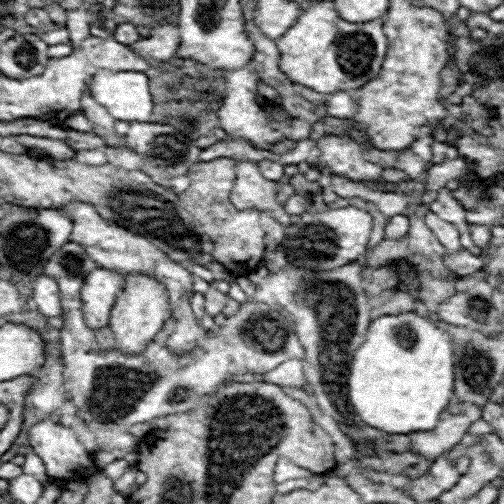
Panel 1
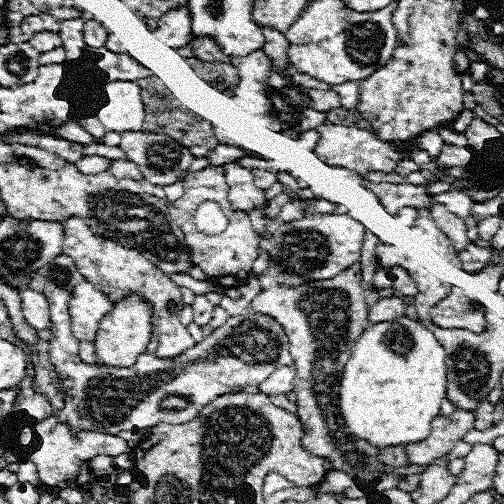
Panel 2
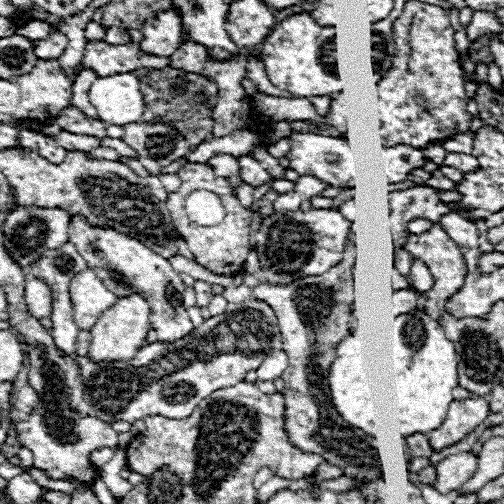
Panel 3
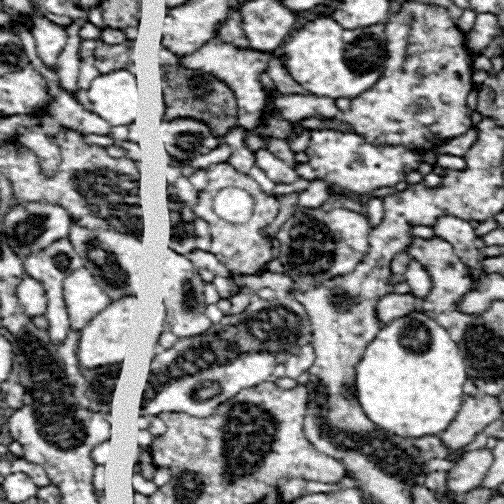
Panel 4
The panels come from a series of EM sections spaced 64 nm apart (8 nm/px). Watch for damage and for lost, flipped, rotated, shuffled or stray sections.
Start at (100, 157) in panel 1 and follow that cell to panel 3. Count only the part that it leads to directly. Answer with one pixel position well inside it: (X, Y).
(101, 153)

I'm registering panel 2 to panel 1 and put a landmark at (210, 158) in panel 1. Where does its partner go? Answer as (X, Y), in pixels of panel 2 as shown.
(202, 167)

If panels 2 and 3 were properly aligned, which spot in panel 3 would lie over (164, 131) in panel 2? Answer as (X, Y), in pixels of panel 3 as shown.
(160, 123)

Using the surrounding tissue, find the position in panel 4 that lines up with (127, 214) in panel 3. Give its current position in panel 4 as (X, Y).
(127, 212)

